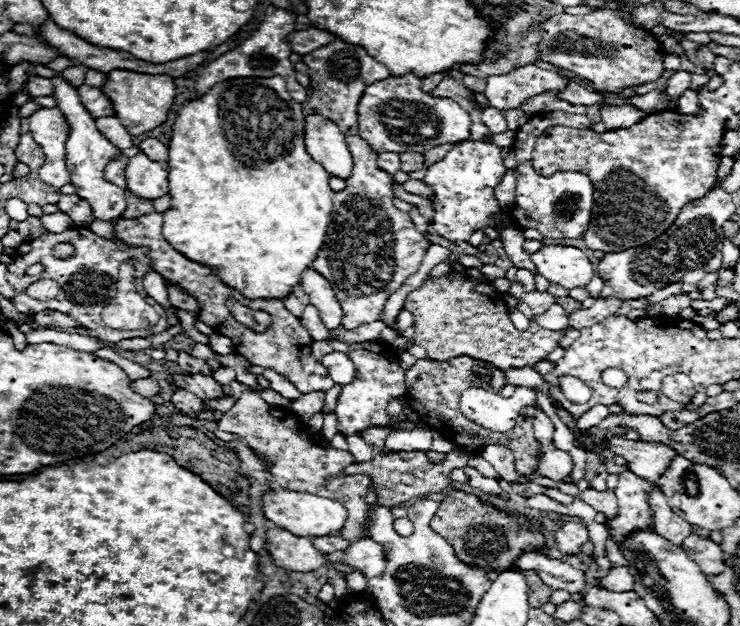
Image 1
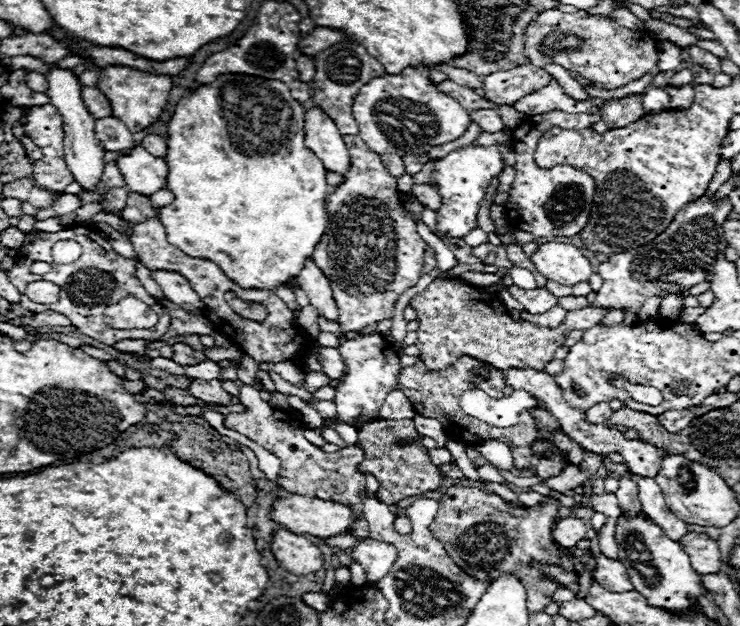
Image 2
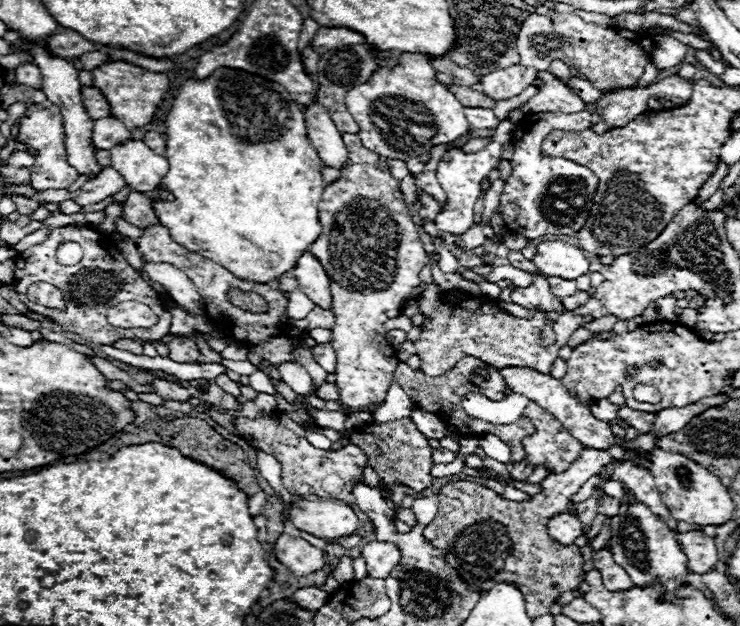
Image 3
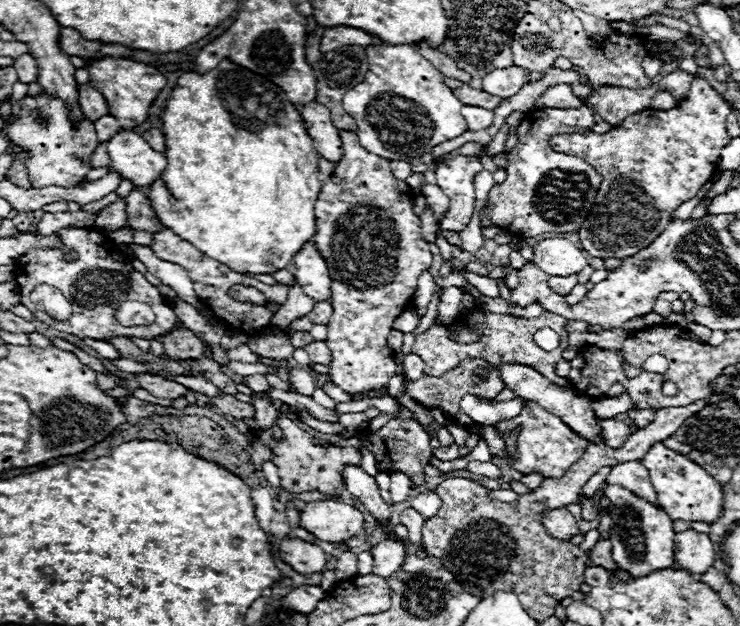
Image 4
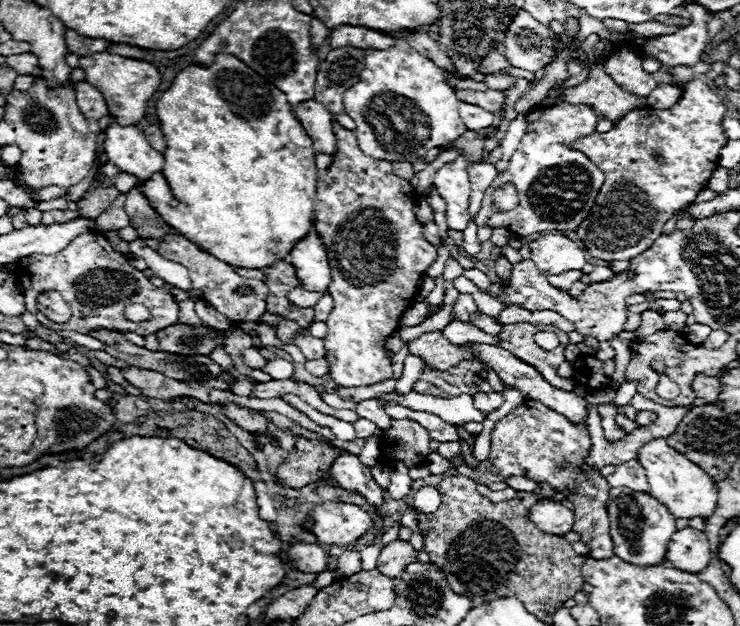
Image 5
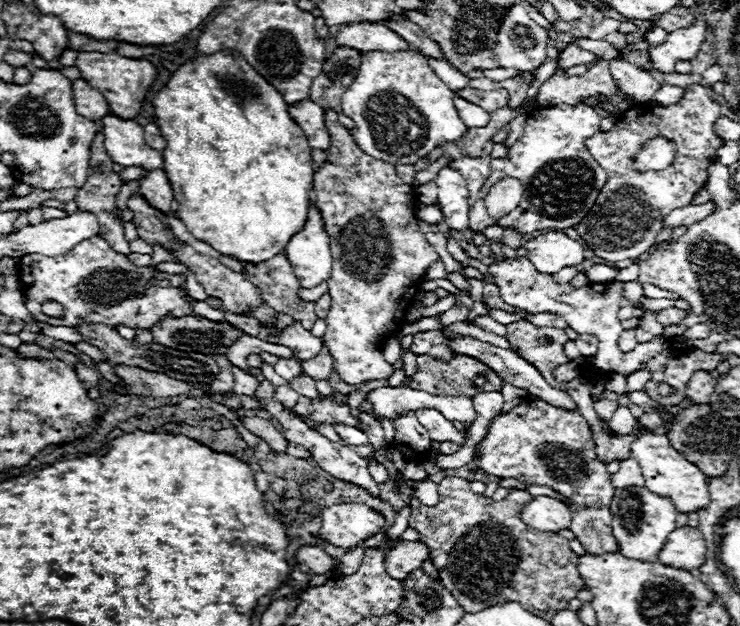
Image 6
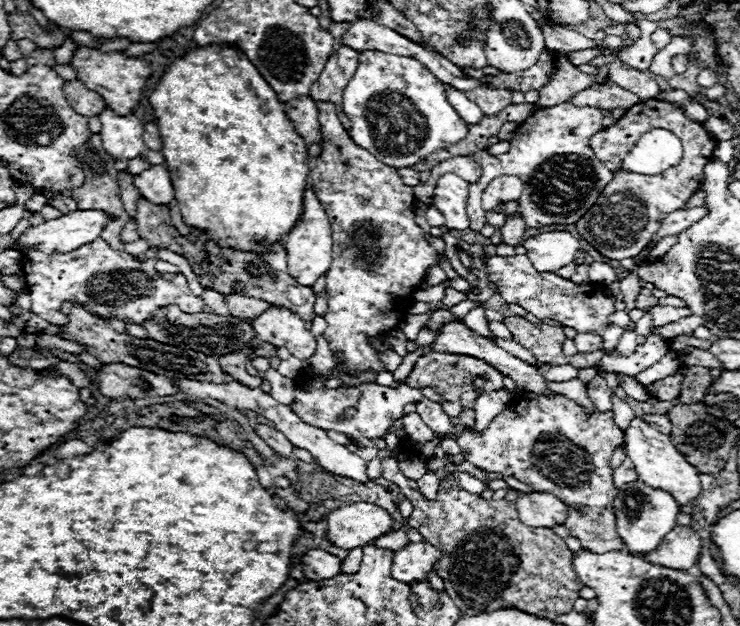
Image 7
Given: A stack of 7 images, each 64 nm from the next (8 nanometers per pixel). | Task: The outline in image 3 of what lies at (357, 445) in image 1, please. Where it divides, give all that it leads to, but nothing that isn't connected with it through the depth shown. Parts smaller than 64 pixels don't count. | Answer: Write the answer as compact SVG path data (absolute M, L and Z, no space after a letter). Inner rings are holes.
M314 410L314 416L316 416L316 422L318 426L324 426L324 428L332 428L332 430L338 430L338 432L346 432L348 438L352 436L352 432L344 426L344 420L346 416L342 412L326 412L326 410Z

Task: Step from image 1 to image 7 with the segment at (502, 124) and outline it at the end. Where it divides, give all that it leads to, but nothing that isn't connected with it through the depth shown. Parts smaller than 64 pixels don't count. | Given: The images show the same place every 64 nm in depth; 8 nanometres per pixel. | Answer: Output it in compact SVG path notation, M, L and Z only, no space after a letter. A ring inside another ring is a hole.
M448 86L446 96L448 96L452 108L456 108L458 116L460 116L468 126L470 126L470 124L478 124L478 122L484 118L484 112L478 108L478 104L470 102L462 92L458 92L458 90L454 90L454 88Z

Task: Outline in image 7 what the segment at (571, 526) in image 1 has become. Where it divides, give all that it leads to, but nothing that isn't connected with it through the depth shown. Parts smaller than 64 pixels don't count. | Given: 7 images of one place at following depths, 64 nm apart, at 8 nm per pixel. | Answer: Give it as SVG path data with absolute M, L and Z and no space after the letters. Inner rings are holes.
M550 492L524 494L516 502L520 520L532 528L554 528L566 522L568 506Z

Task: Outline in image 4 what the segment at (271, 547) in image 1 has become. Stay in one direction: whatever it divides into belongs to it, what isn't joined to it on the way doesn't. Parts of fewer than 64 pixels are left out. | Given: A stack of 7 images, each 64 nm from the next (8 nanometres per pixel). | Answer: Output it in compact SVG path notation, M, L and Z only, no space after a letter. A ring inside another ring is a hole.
M284 538L278 546L278 556L282 562L290 564L298 574L322 572L326 566L326 554L322 552L322 548L298 538Z

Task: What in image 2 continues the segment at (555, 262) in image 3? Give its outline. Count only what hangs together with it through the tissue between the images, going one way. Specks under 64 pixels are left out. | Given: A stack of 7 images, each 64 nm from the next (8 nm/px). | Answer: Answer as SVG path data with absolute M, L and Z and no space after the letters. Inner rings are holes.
M540 244L538 250L532 254L532 262L546 280L554 280L566 286L588 282L594 274L588 258L582 254L580 248L572 244Z

